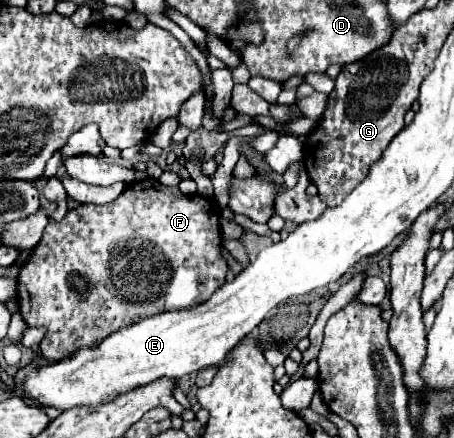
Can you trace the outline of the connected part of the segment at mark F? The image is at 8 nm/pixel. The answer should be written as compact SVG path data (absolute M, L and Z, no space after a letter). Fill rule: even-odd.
M149 177L149 179L127 185L123 189L123 193L111 203L79 205L79 207L67 211L67 215L61 223L49 221L39 245L35 247L33 259L21 267L21 273L17 279L17 293L19 293L17 301L19 301L19 313L23 315L27 327L47 327L49 329L45 339L39 343L41 355L49 361L59 361L83 345L93 345L93 343L103 341L103 337L109 337L111 333L115 333L121 327L133 325L141 319L153 317L157 313L187 309L187 307L195 307L195 305L207 301L207 297L211 297L215 293L215 289L219 289L219 285L225 283L225 275L227 275L227 261L221 253L221 207L217 205L217 201L213 197L201 197L201 195L187 197L179 191L179 187L165 187L157 179Z

